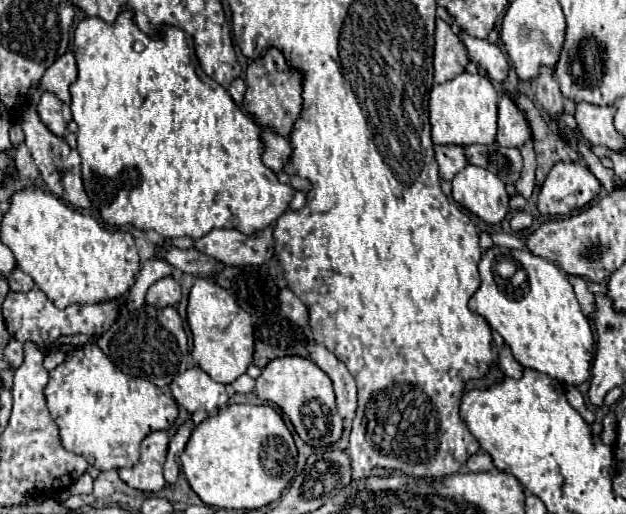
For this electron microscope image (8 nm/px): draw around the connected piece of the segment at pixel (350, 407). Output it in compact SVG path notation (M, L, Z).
M309 342L309 352L311 352L311 360L331 378L335 394L337 394L337 412L341 414L341 418L349 426L353 422L353 416L357 410L357 388L355 388L353 376L349 374L345 364L339 362L323 346Z

